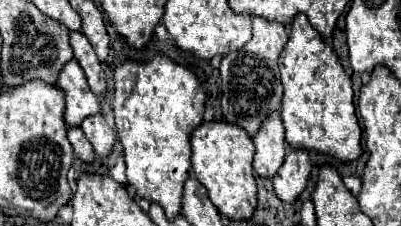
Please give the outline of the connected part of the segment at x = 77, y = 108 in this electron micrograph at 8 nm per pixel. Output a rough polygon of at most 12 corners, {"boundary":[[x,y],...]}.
{"boundary":[[70,59],[56,85],[66,93],[68,125],[100,111],[84,71]]}

